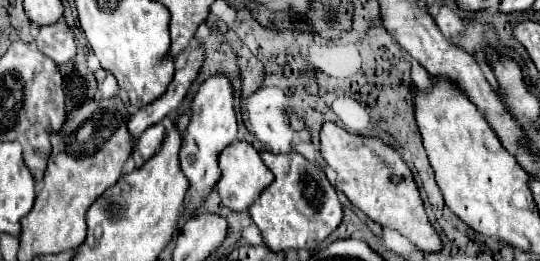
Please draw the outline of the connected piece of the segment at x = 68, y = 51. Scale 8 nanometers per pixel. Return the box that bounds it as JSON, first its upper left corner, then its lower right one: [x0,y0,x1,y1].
[37,23,77,65]

